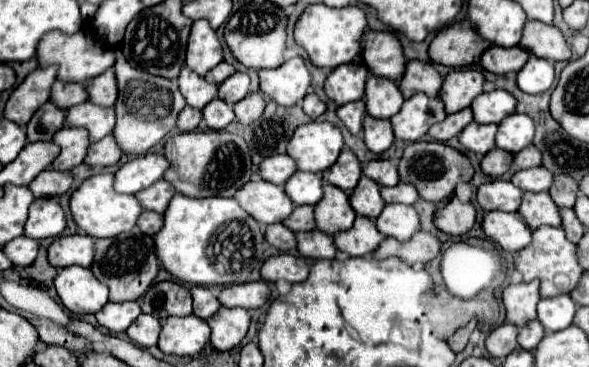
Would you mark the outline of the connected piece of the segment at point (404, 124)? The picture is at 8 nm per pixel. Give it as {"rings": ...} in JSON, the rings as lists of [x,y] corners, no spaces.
{"rings":[[[415,93],[403,103],[401,111],[391,117],[391,123],[397,139],[419,141],[427,135],[431,125],[443,121],[445,117],[445,105],[439,97],[431,99],[425,97],[425,93]]]}

